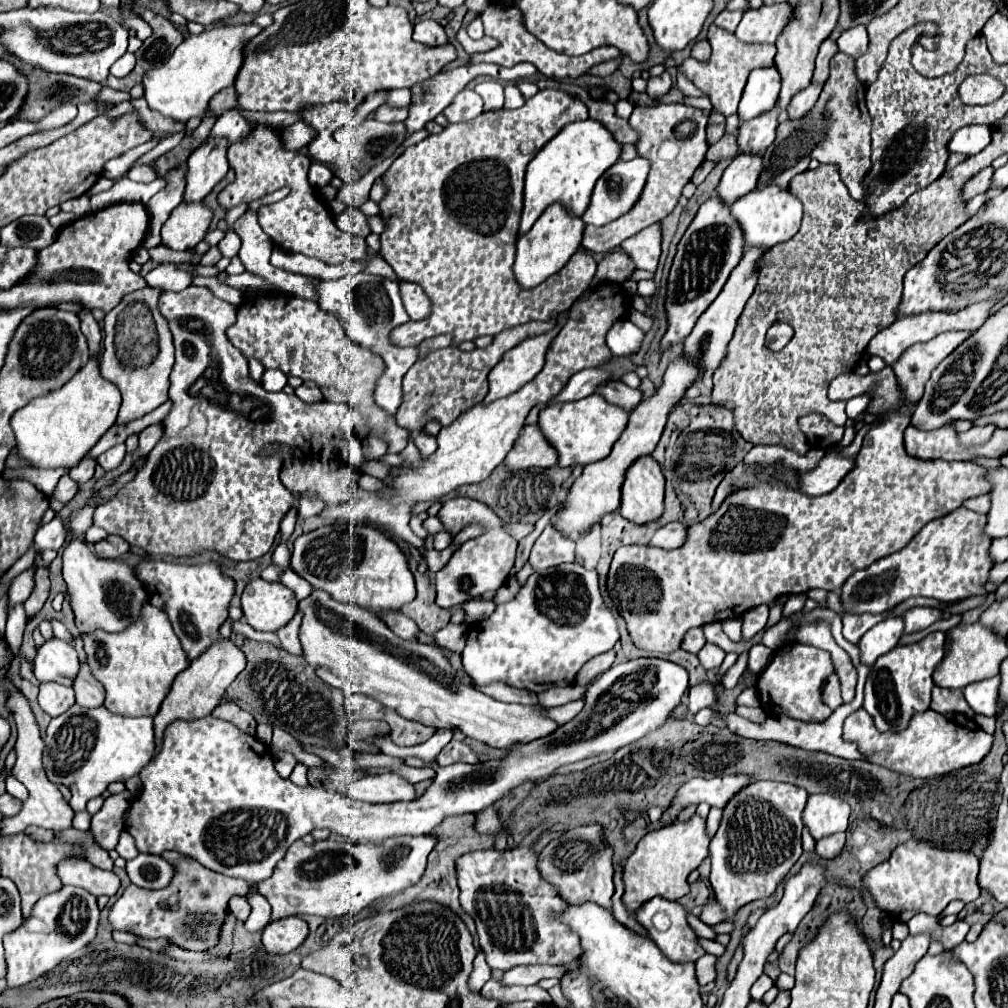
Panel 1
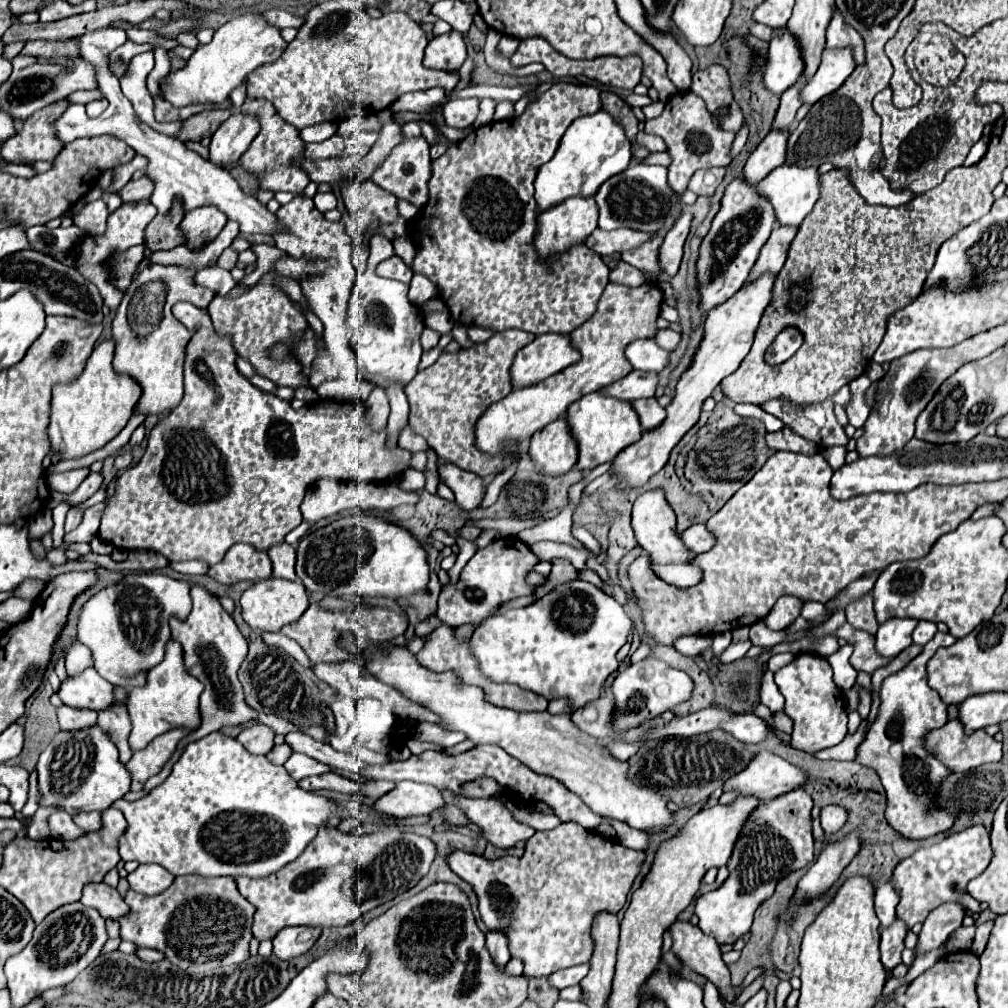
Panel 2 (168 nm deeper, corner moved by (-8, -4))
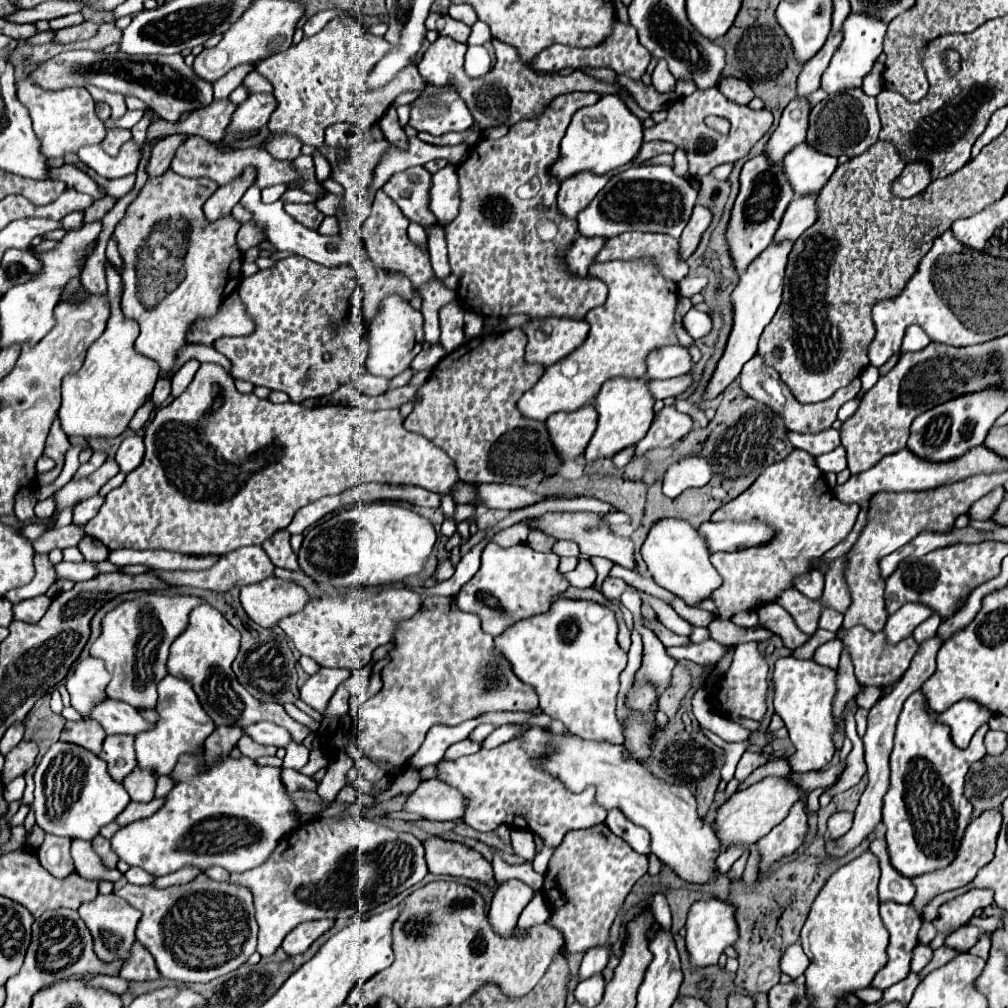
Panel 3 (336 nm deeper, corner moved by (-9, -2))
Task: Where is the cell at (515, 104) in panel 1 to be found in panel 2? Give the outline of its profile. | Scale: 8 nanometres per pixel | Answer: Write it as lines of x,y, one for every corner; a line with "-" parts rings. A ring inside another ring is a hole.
509,100
502,101
496,106
493,122
511,119
513,115
514,103

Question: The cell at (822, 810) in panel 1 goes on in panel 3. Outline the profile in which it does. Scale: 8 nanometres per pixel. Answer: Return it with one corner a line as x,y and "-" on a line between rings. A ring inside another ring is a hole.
833,813
827,821
829,825
829,833
831,833
831,839
839,839
841,835
845,835
851,825
853,825
853,813

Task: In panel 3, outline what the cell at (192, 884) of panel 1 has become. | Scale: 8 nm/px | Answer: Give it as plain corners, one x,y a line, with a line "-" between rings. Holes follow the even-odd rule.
199,873
197,879
185,885
155,889
151,885
127,883
115,893
143,913
137,925
137,941
151,951
157,969
167,979
207,983
245,965
255,951
255,907
253,895
245,887
219,883

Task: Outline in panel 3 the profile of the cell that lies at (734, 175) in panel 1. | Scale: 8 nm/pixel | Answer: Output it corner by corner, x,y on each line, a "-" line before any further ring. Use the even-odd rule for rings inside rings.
795,97
783,111
777,129
769,137
765,145
765,155
771,163
781,163
783,157
793,151
793,147
801,145
805,141
807,133
807,117
809,117
809,105
807,99

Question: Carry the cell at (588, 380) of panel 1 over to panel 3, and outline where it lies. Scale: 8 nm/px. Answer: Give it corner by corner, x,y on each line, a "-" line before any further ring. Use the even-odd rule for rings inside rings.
679,375
679,377
663,379
663,381
649,379
647,387
655,399
667,399
667,397
677,397
679,393
683,393
689,387
689,383
691,379
687,375

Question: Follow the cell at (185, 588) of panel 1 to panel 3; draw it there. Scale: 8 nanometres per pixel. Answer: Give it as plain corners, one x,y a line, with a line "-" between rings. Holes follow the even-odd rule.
203,603
191,611
187,629
173,641
171,655
167,661
167,671
175,677
183,677
183,679
189,679
189,683
193,683
199,703
215,721
215,727
235,725
243,729
259,721
271,721
275,725
285,727
293,735
293,739
297,739
297,743
303,743
303,739
309,735
309,727
291,719
287,711
283,709
283,705
259,703
237,681
231,669
231,663
237,657
239,647
241,647
241,633
221,615
221,611
217,611
213,605

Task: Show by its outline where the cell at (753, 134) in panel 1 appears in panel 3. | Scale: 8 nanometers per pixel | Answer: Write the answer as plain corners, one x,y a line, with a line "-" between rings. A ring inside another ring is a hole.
831,33
825,45
821,47
821,51
803,65
803,71
799,73
799,79
797,79
797,97
807,97
819,89
821,75
829,65
833,51
837,49
839,43
841,43
841,33

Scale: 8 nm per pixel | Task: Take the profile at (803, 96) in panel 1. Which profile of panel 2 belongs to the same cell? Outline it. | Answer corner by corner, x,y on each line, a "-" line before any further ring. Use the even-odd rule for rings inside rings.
850,45
824,49
822,63
816,75
802,89
802,101
808,105
814,105
824,95
834,93
852,75
854,69
856,69
856,61
854,61
854,51

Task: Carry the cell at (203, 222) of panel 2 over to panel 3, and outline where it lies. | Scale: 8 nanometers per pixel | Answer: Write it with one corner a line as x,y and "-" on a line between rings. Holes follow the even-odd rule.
247,169
243,173
241,179
229,183
229,185
223,185
219,187
203,205
203,213
205,213
205,219
207,221
217,221
225,215
231,213
231,209
239,203
241,195
249,189
249,185
253,183
255,175
253,175
253,169

